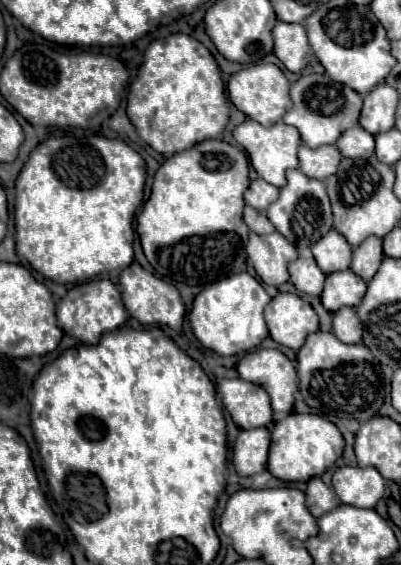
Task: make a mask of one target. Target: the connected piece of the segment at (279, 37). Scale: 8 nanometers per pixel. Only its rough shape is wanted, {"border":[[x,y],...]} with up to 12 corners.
{"border":[[277,21],[275,55],[289,71],[313,57],[301,23]]}

